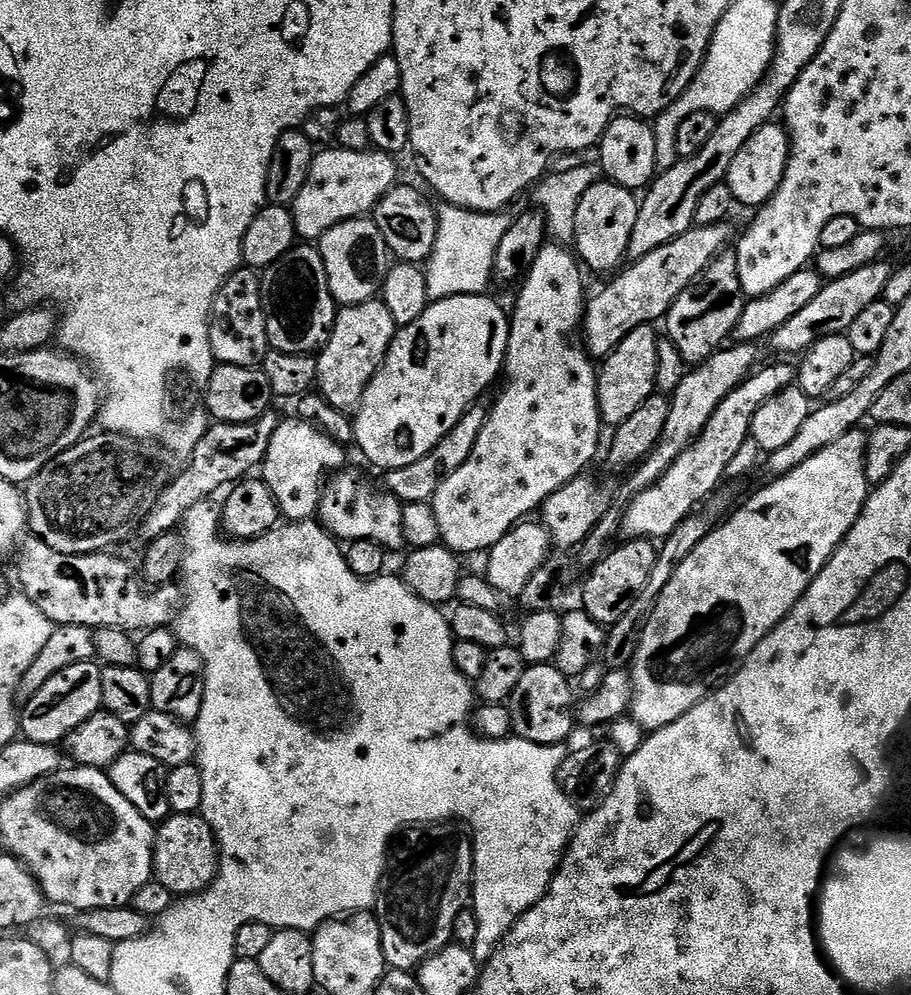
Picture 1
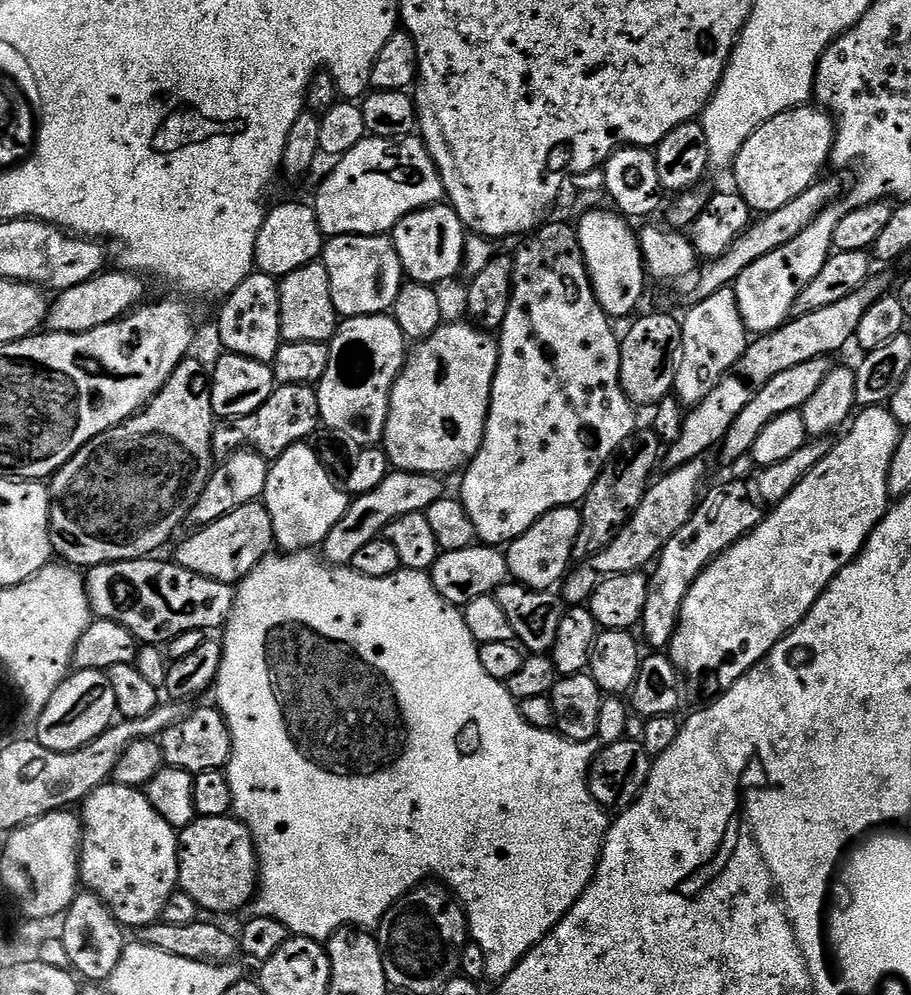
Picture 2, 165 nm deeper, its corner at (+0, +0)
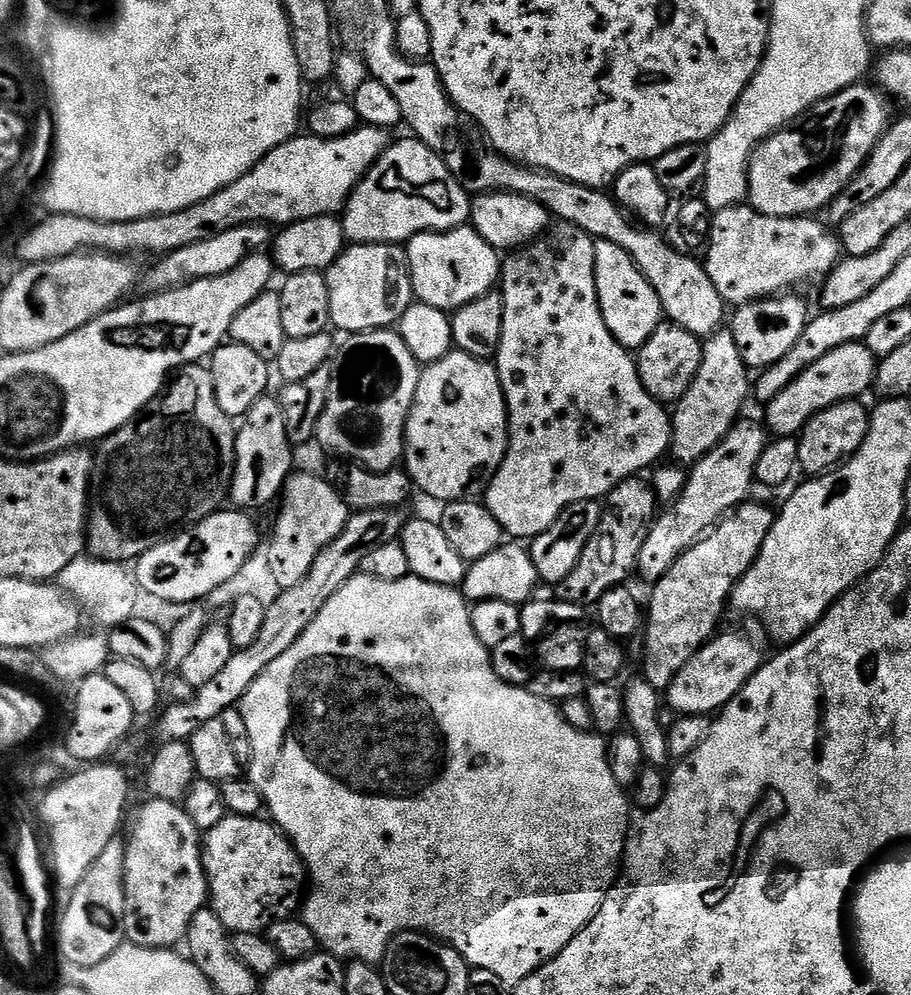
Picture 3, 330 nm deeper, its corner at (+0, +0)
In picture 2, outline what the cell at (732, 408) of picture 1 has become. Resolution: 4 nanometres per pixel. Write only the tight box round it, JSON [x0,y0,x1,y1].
[722,356,833,466]

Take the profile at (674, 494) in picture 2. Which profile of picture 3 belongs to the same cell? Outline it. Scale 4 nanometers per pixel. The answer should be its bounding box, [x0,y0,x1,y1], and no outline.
[638,419,770,585]

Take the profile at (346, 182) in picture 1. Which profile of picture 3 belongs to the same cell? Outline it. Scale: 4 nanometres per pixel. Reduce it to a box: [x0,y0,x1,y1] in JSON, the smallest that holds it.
[342,138,472,245]

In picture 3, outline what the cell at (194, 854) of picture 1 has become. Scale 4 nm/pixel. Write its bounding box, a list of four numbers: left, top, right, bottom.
[203,814,306,933]

